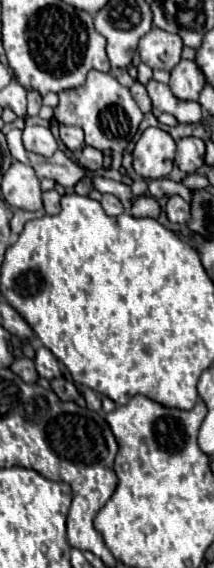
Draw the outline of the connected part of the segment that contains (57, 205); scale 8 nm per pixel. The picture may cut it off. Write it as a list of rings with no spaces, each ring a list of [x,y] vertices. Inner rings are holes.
[[[55,189],[43,193],[43,203],[45,203],[47,215],[57,215],[61,211],[61,195]]]

